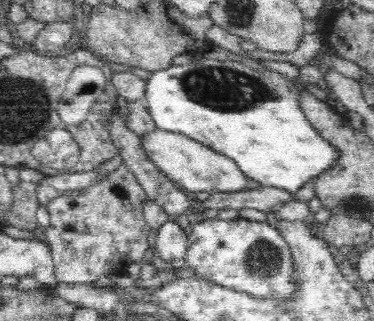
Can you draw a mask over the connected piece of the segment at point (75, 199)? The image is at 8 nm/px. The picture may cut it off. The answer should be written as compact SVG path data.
M122 165L108 175L106 181L92 185L82 195L55 197L47 208L52 215L52 225L45 230L52 247L51 257L58 284L90 284L100 275L116 271L124 273L130 263L144 259L148 251L150 226L146 225L144 203L147 193L138 183L129 166Z

